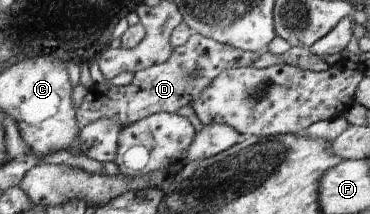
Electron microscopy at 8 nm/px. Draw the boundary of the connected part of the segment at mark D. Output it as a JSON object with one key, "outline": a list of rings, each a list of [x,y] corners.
{"outline":[[[195,32],[187,44],[174,47],[167,62],[134,73],[134,79],[128,85],[115,86],[108,82],[93,84],[77,111],[81,131],[93,122],[100,123],[103,118],[113,118],[127,127],[155,113],[175,113],[179,108],[197,102],[201,94],[213,84],[213,80],[224,72],[251,67],[258,58],[257,54],[261,57],[262,52],[238,49]]]}

